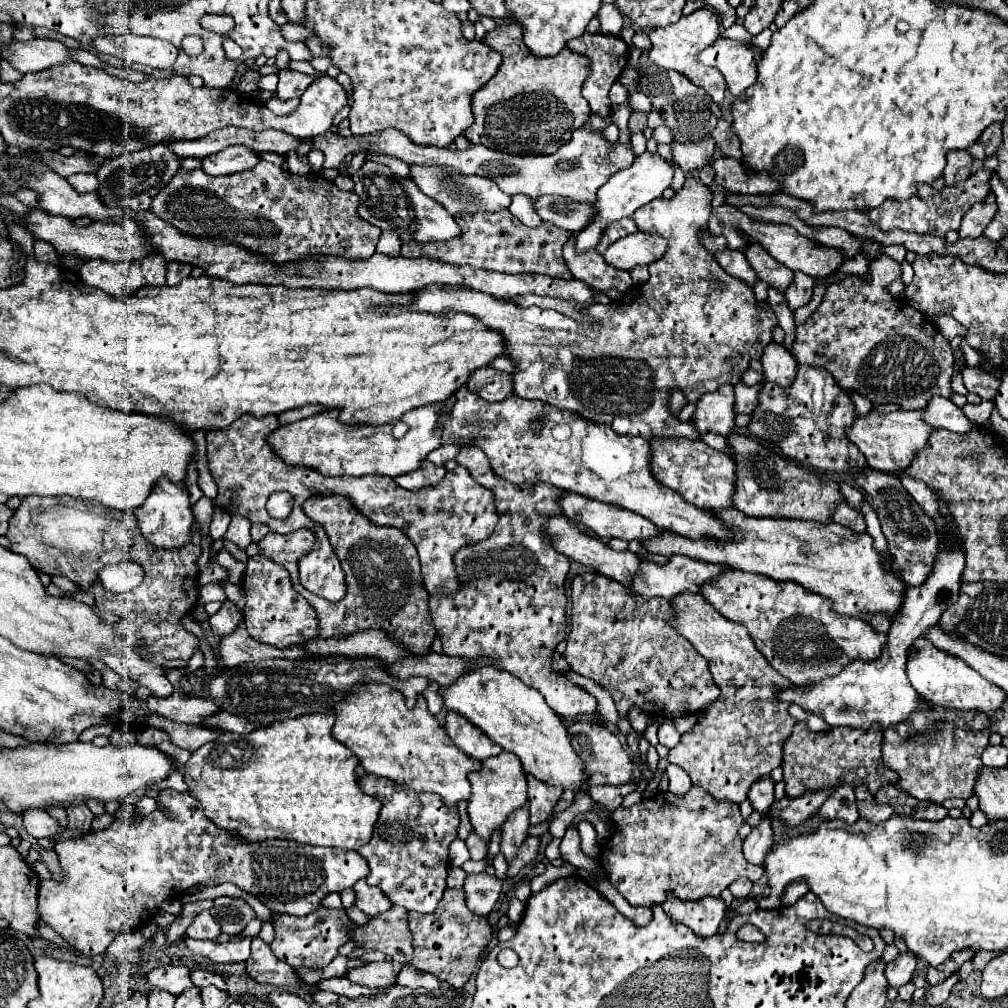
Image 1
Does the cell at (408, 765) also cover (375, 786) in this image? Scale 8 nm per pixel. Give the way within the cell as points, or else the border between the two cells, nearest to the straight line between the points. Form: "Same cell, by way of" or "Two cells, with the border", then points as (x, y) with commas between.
Two cells, with the border (368, 774), (389, 778), (397, 783), (398, 788), (421, 793), (433, 793), (433, 795), (440, 796), (444, 800), (444, 804), (457, 808)

